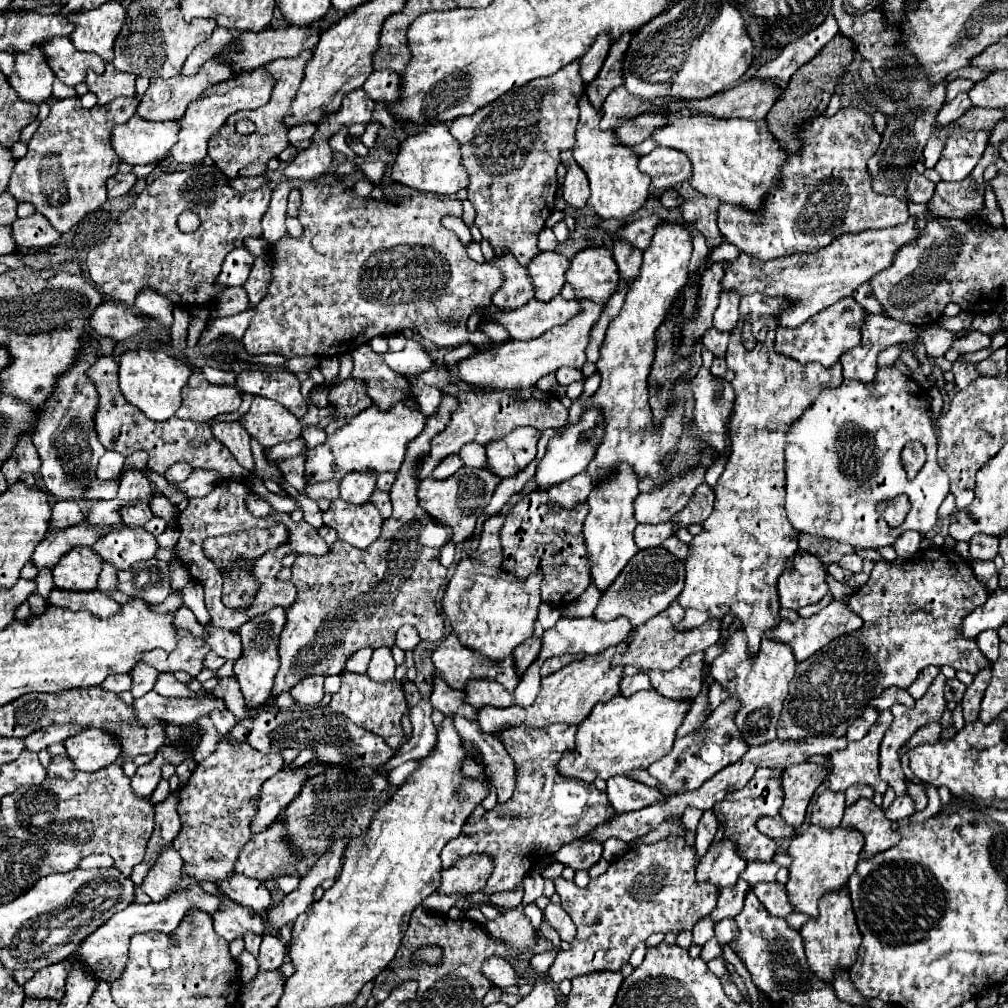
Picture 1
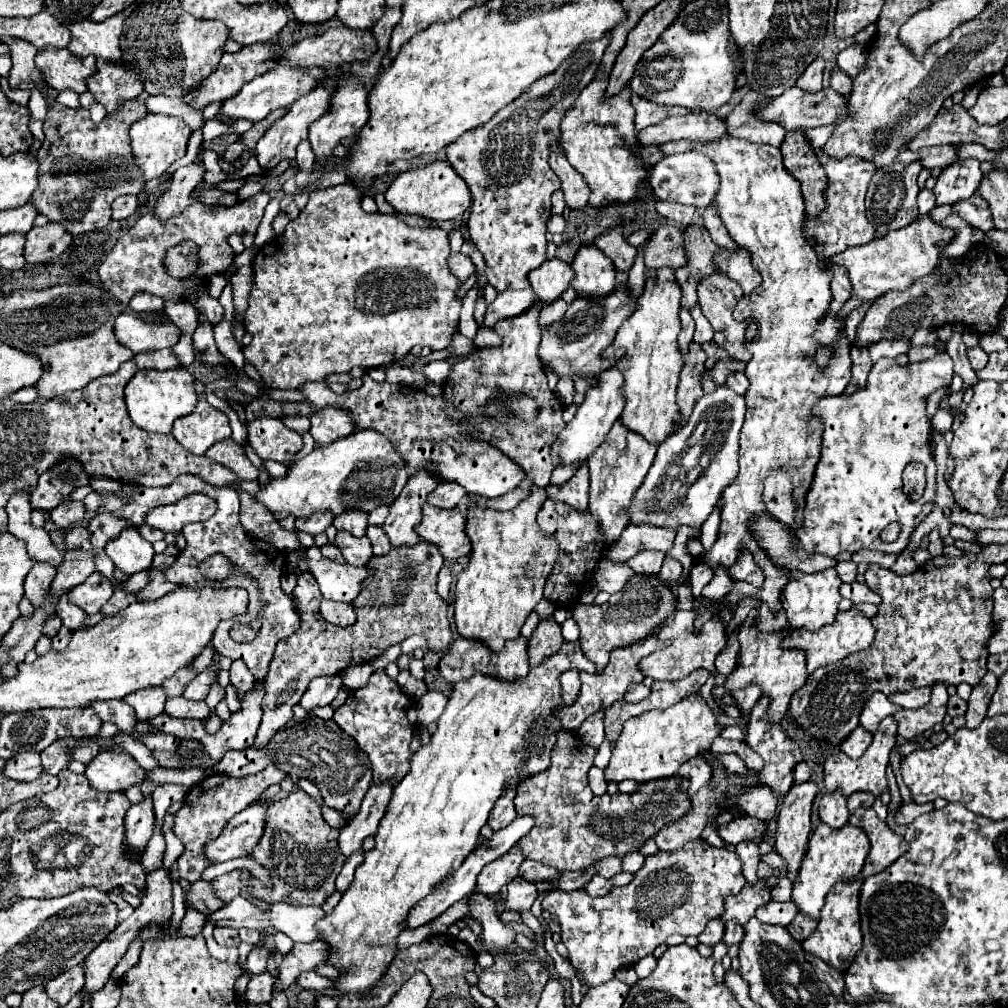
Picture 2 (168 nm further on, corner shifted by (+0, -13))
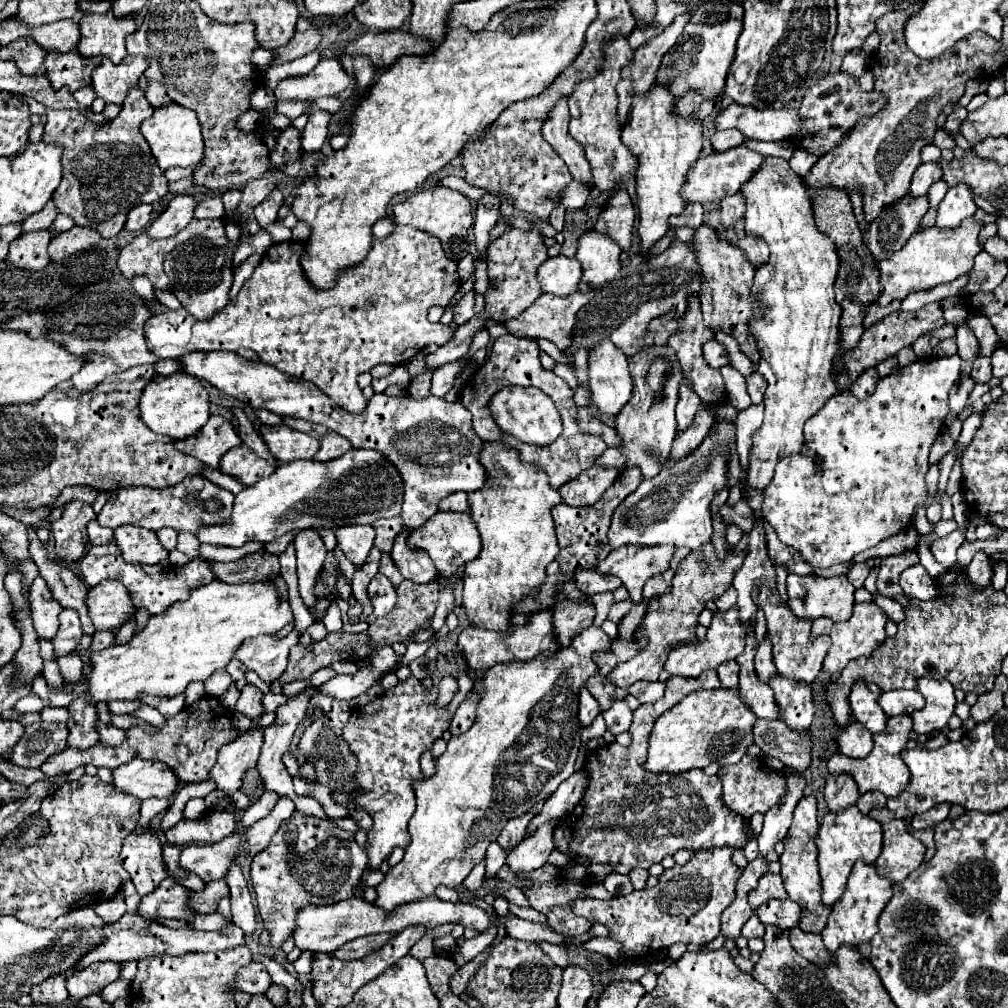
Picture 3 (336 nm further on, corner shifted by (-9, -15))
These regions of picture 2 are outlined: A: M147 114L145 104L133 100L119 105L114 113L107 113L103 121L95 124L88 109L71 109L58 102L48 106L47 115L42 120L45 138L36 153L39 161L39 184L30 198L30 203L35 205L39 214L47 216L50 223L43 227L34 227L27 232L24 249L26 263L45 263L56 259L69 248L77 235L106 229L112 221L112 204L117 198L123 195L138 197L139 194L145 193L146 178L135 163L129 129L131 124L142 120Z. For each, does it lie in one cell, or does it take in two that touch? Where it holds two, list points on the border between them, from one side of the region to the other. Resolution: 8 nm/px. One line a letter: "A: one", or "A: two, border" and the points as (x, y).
A: two, border (50, 222), (57, 221), (73, 237)

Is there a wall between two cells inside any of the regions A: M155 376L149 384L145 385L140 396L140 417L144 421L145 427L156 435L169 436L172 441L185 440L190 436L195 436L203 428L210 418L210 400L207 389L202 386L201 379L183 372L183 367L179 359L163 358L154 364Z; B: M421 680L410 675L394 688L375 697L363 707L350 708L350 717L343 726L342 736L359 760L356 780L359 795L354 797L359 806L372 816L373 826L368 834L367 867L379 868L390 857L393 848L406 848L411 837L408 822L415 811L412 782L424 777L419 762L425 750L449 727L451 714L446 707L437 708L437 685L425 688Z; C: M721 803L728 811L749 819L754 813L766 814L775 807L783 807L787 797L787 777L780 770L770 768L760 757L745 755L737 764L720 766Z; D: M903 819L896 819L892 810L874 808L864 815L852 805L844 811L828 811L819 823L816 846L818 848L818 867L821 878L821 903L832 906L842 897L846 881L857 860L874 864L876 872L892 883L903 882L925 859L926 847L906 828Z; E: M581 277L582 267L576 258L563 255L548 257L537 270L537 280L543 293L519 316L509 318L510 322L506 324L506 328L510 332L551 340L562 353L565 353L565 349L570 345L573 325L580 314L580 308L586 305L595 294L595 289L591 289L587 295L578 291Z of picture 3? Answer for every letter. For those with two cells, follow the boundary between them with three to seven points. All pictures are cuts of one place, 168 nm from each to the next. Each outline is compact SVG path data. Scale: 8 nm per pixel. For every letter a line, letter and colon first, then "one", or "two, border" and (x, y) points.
A: two, border (182, 371), (177, 370), (168, 374), (155, 375)
B: one
C: one
D: two, border (866, 815), (872, 817), (882, 829), (881, 850), (872, 862)
E: two, border (577, 291), (565, 296), (546, 291), (543, 292)

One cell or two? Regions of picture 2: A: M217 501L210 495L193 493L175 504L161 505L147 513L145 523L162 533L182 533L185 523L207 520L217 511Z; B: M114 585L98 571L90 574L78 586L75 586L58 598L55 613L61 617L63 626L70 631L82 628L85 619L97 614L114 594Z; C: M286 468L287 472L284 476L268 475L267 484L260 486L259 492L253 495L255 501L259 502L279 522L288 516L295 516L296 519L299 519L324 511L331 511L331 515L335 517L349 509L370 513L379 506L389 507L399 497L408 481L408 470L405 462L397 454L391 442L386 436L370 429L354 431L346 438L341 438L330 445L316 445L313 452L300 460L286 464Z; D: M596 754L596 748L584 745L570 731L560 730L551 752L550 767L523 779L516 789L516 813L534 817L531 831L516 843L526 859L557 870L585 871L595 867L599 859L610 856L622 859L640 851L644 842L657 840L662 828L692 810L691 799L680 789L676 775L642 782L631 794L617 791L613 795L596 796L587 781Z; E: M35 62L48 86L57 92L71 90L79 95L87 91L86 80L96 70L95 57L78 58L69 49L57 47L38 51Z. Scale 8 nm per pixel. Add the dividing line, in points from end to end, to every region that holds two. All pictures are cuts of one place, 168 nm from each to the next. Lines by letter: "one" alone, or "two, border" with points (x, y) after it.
A: one
B: two, border (68, 593), (67, 598), (88, 615)
C: one
D: one
E: one

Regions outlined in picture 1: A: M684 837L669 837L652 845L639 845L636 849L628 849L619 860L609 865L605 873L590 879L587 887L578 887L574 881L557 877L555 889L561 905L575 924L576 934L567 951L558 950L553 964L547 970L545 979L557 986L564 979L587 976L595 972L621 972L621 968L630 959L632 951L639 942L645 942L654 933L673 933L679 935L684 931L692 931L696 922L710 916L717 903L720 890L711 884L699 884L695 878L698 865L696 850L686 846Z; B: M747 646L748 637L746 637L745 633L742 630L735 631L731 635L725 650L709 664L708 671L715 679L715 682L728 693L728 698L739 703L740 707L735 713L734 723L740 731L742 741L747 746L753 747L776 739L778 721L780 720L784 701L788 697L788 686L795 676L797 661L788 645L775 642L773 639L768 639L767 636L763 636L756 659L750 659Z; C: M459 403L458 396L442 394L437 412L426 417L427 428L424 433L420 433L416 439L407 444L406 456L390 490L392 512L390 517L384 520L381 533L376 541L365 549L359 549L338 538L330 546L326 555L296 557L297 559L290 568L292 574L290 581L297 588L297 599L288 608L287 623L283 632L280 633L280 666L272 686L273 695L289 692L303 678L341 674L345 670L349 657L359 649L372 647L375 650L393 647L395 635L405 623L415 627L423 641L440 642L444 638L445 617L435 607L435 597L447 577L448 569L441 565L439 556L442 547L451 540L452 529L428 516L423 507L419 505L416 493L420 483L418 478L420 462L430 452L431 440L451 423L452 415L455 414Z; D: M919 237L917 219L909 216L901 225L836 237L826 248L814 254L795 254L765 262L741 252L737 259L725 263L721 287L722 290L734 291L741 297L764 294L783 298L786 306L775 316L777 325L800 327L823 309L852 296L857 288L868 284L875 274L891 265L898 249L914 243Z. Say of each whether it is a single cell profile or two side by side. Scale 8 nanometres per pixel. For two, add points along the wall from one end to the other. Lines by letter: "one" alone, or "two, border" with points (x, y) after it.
A: one
B: one
C: one
D: one

